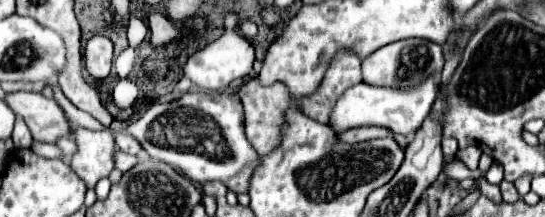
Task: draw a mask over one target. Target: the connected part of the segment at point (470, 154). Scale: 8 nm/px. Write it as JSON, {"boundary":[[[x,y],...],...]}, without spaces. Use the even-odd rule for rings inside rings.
{"boundary":[[[476,145],[466,147],[462,151],[458,151],[456,156],[461,160],[470,170],[476,170],[478,168],[479,159],[482,155],[482,151]]]}

